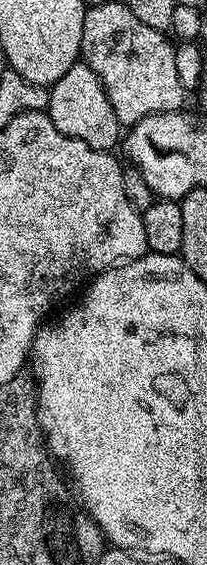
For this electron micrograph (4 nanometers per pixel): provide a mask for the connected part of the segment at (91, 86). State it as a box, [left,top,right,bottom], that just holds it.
[45,60,120,151]

